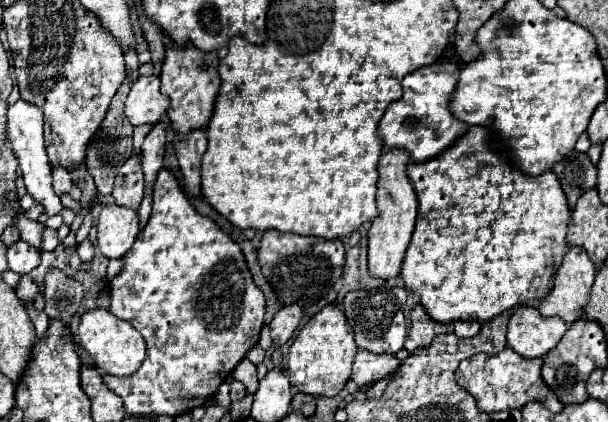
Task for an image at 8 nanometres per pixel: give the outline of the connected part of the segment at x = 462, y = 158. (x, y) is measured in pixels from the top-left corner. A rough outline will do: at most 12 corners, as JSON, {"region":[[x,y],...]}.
{"region":[[473,126],[409,162],[405,288],[437,322],[545,298],[569,206]]}

